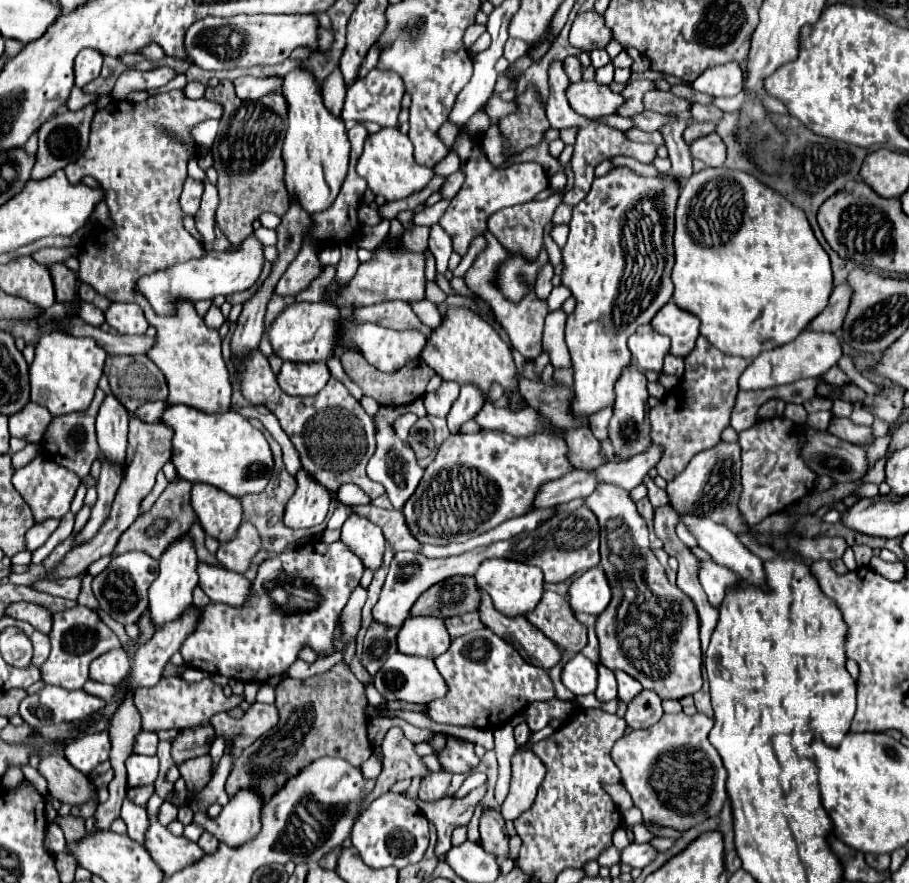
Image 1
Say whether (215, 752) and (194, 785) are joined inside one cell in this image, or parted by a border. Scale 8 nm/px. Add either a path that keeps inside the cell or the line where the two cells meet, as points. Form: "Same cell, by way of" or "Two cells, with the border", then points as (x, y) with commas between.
Two cells, with the border (209, 755), (211, 756), (212, 760), (210, 769), (212, 775)

